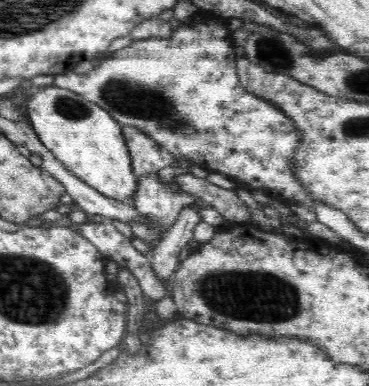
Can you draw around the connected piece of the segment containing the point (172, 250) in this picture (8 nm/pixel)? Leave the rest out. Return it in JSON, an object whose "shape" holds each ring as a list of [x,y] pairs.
{"shape":[[[185,207],[178,214],[172,228],[166,230],[161,240],[153,247],[152,252],[146,254],[159,282],[166,282],[176,272],[179,264],[178,254],[188,241],[193,240],[194,227],[200,221],[202,221],[200,213],[194,207]]]}

